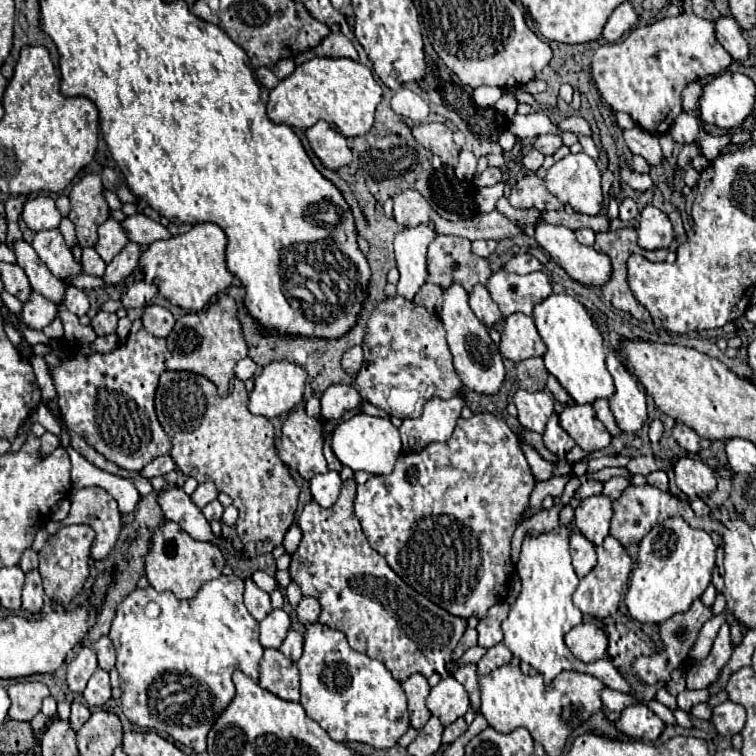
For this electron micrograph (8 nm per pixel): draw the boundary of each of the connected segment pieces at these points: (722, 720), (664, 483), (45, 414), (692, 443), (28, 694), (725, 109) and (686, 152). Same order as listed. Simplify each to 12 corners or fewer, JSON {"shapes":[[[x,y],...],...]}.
{"shapes":[[[733,701],[713,707],[711,723],[723,737],[741,733],[745,709]],[[658,470],[647,476],[647,483],[667,491],[666,472]],[[37,405],[29,419],[39,421],[61,439],[61,427],[45,405]],[[683,423],[675,425],[673,437],[687,453],[711,447]],[[39,681],[7,687],[9,717],[31,721],[49,689]],[[741,73],[709,79],[701,119],[721,129],[751,113],[755,85]],[[687,143],[679,153],[677,165],[685,169],[699,155],[697,143]]]}

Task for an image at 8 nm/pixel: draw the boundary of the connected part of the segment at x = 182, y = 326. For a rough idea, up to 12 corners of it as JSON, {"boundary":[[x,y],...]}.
{"boundary":[[219,295],[187,313],[167,369],[211,379],[227,395],[247,357],[237,303]]}

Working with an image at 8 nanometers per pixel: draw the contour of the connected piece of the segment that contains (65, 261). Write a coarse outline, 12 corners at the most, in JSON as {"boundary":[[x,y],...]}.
{"boundary":[[59,229],[35,233],[31,245],[55,277],[81,273]]}

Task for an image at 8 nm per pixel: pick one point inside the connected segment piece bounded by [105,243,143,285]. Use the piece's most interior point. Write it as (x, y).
(128, 260)

